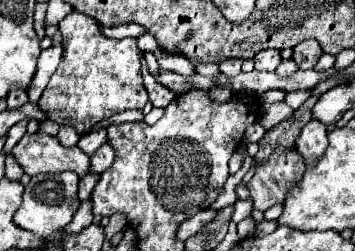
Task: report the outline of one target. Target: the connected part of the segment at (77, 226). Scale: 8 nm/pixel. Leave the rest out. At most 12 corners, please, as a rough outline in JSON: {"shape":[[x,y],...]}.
{"shape":[[83,201],[66,233],[80,233],[93,223],[92,202]]}

